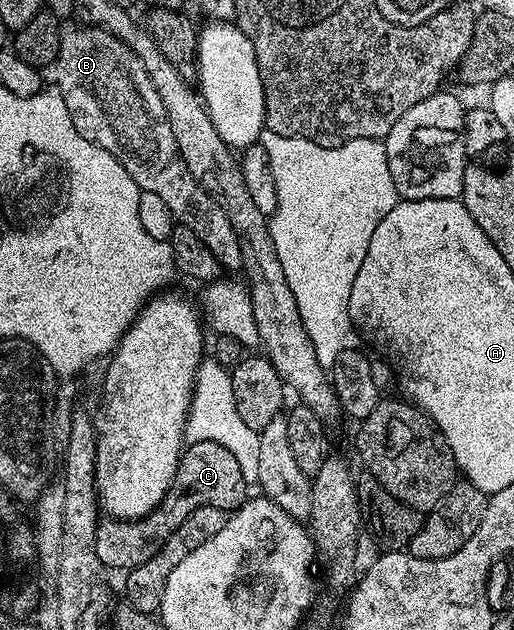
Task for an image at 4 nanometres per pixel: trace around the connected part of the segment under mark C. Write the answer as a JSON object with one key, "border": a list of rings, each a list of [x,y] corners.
{"border":[[[210,440],[189,443],[178,460],[176,476],[164,500],[160,500],[155,510],[148,512],[143,518],[123,520],[107,517],[99,521],[94,541],[96,556],[107,571],[129,572],[144,564],[144,560],[152,560],[164,540],[168,540],[168,536],[172,536],[172,532],[176,532],[176,528],[180,528],[180,524],[184,524],[184,520],[188,520],[188,516],[196,508],[211,506],[233,512],[246,501],[246,489],[248,483],[240,470],[239,461],[228,448]]]}

